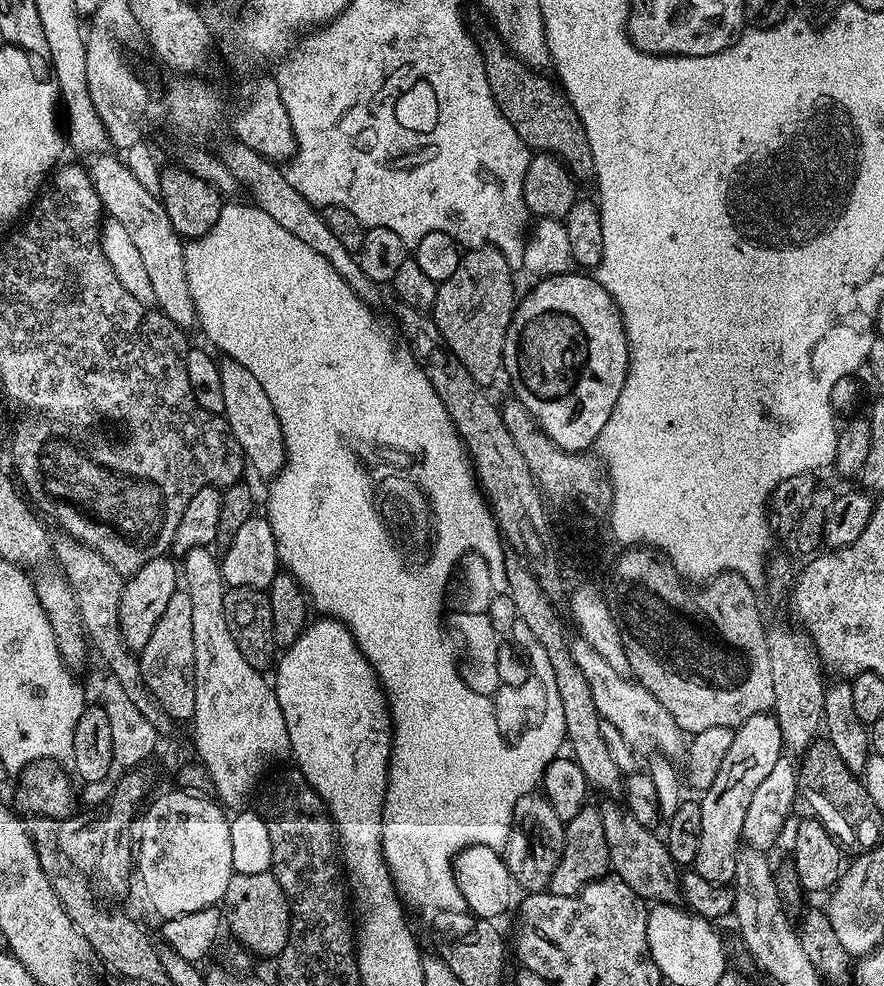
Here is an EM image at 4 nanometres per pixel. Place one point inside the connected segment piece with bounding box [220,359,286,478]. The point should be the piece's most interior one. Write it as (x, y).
(248, 412)

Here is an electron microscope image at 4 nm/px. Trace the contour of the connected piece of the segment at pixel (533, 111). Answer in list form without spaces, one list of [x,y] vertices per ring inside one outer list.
[[[499,39],[483,41],[484,69],[490,82],[490,90],[494,94],[494,102],[498,110],[514,126],[518,138],[536,152],[551,152],[559,156],[568,166],[569,172],[577,181],[583,182],[588,175],[597,171],[594,149],[590,146],[586,130],[572,109],[572,103],[557,85],[543,80],[539,71],[528,68],[521,60],[516,59]]]

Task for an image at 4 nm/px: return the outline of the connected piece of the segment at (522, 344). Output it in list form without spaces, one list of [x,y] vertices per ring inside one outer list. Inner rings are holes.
[[[575,271],[537,279],[536,285],[519,297],[506,330],[502,372],[512,383],[511,395],[530,410],[541,430],[562,450],[584,454],[602,434],[602,426],[606,426],[622,386],[626,386],[628,339],[611,294],[591,275]]]

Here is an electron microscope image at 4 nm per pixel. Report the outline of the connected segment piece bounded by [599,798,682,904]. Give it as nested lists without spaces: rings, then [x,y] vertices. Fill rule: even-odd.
[[[612,798],[605,800],[608,801],[601,803],[599,810],[606,830],[606,844],[610,846],[611,871],[645,902],[676,904],[682,896],[682,876],[668,853],[667,843],[661,837],[659,840],[653,829],[642,826],[642,822],[634,822],[623,803],[615,804]]]

